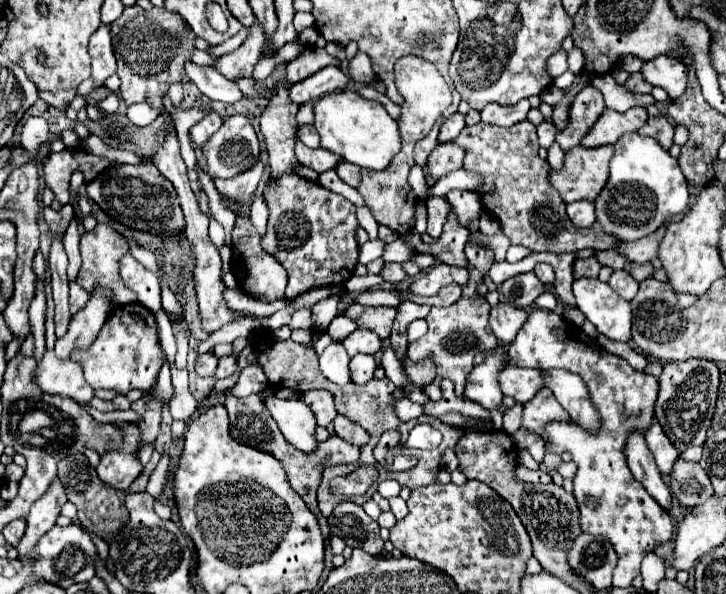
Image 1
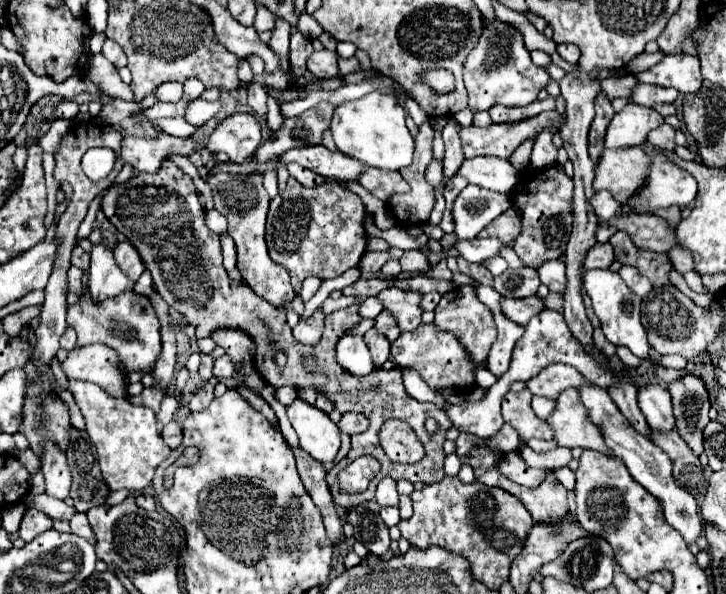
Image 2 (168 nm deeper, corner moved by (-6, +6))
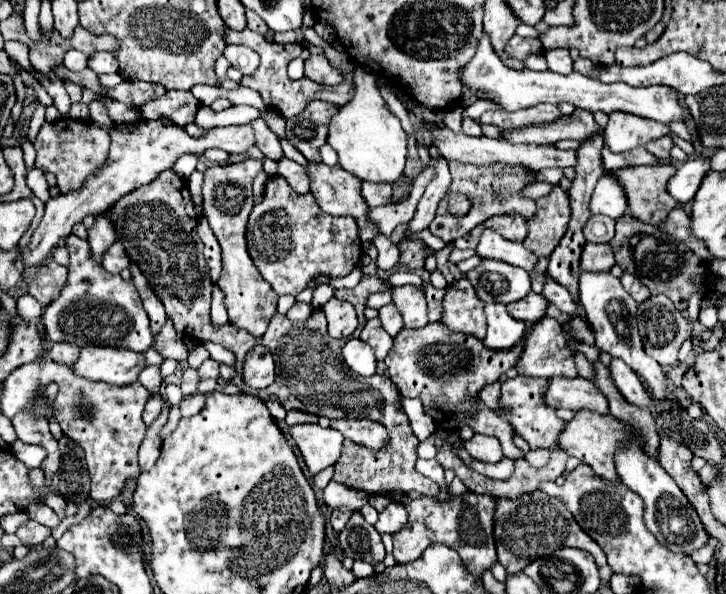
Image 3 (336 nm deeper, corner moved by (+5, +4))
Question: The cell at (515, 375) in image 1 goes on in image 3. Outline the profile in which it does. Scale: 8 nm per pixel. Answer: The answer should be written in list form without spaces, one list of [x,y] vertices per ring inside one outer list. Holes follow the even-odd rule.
[[[550,378],[544,392],[544,402],[550,408],[588,408],[598,414],[608,414],[604,394],[584,378]]]

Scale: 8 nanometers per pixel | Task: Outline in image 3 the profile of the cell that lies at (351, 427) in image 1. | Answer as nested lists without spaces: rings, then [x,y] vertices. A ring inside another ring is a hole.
[[[342,418],[342,420],[330,420],[330,428],[338,430],[344,438],[372,450],[380,450],[388,446],[388,432],[380,422]]]

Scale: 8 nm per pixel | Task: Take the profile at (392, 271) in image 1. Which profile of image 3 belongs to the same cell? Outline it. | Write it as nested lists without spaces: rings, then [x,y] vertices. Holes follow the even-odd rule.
[[[402,240],[402,242],[398,244],[398,250],[400,250],[400,260],[398,260],[400,266],[406,266],[406,268],[412,270],[412,272],[424,268],[426,252],[424,252],[422,242],[408,242],[408,240]]]

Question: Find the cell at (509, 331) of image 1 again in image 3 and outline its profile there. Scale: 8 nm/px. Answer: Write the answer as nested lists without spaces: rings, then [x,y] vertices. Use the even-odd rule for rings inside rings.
[[[530,292],[528,296],[524,296],[524,300],[518,300],[518,302],[512,302],[506,306],[508,314],[516,320],[522,320],[522,322],[536,322],[540,320],[544,314],[546,314],[546,306],[548,306],[548,300],[544,300],[544,296],[540,294],[534,294]]]

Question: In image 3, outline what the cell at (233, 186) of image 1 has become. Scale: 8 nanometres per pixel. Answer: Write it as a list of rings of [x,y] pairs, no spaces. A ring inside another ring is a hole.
[[[316,100],[308,104],[298,116],[286,120],[288,142],[298,148],[308,160],[320,162],[318,150],[326,142],[328,120],[332,118],[332,112],[336,112],[336,108],[336,104]]]

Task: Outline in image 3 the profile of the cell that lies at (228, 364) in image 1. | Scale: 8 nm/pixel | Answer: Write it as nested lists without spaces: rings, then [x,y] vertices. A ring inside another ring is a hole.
[[[208,358],[208,360],[204,360],[204,362],[202,362],[202,366],[198,368],[198,374],[200,374],[200,378],[202,378],[202,380],[206,380],[206,378],[220,378],[218,368],[220,368],[220,364],[218,364],[216,360]]]

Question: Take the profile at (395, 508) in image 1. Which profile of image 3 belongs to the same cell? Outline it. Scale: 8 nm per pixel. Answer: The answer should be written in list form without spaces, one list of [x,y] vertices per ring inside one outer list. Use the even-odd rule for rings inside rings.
[[[390,502],[382,512],[380,512],[380,518],[376,522],[376,530],[382,534],[382,532],[396,532],[400,530],[404,524],[406,524],[408,516],[406,516],[406,510],[404,510],[404,504],[402,502]]]

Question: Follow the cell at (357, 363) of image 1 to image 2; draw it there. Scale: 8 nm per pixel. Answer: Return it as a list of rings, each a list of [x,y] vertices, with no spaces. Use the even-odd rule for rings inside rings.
[[[375,328],[367,330],[363,340],[367,342],[369,346],[369,352],[371,352],[371,358],[373,358],[373,364],[377,368],[381,368],[387,360],[389,360],[389,348],[391,348],[391,342],[387,338],[383,338],[383,334],[379,334]]]

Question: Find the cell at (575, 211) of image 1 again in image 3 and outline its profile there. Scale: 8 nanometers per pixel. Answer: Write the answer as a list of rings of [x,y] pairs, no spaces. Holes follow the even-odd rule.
[[[606,174],[598,180],[590,200],[590,212],[610,218],[620,218],[626,212],[624,190],[620,188],[620,184],[616,184],[616,180],[612,180],[612,174]]]

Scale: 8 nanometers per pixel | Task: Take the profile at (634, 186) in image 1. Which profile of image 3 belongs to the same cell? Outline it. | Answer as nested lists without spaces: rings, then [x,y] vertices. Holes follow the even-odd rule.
[[[696,158],[696,160],[686,160],[676,174],[672,176],[672,180],[668,180],[668,194],[678,200],[680,204],[686,204],[694,198],[696,188],[700,186],[700,180],[704,176],[704,172],[708,172],[710,166],[706,164],[706,160]]]

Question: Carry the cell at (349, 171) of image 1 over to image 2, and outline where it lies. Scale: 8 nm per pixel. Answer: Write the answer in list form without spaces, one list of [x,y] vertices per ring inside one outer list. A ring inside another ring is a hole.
[[[367,168],[359,178],[359,184],[383,202],[387,202],[387,198],[391,198],[397,192],[409,190],[407,182],[401,178],[399,172],[387,172],[379,168]]]

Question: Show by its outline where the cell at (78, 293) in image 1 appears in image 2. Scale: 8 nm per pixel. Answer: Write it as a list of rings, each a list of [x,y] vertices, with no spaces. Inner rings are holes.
[[[71,266],[71,270],[67,270],[67,304],[69,306],[79,302],[79,298],[83,294],[81,276],[83,276],[83,270],[79,270],[75,266]]]

